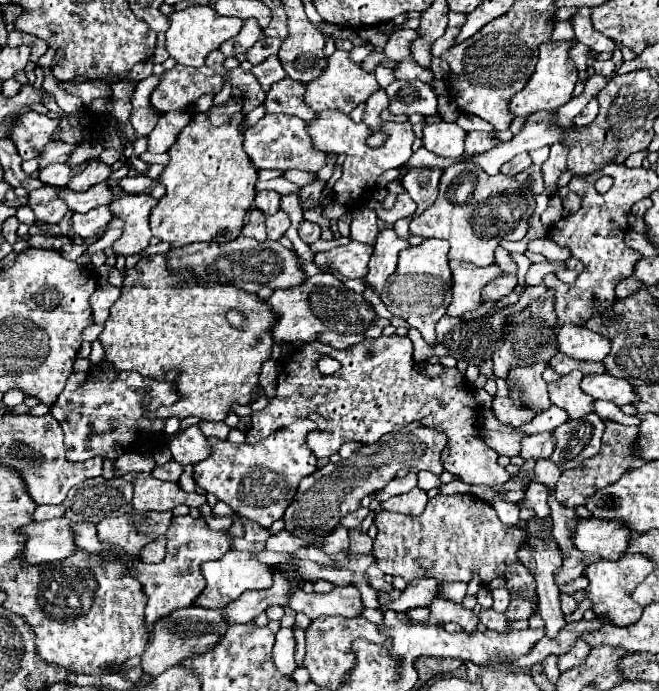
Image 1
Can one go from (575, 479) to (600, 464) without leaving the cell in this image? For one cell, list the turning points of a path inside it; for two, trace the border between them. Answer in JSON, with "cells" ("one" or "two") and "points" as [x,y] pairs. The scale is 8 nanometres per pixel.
{"cells":"one","points":[[593,473]]}

